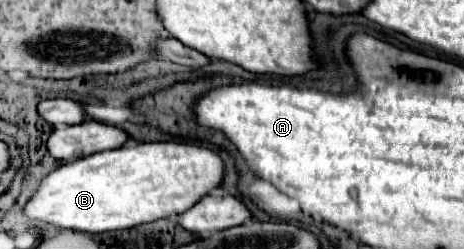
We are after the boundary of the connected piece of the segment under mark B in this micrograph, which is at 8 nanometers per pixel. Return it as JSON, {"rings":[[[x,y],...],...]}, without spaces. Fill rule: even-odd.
{"rings":[[[136,143],[60,163],[42,177],[22,215],[62,229],[106,233],[172,217],[194,205],[222,183],[222,159],[204,147],[188,143]]]}

